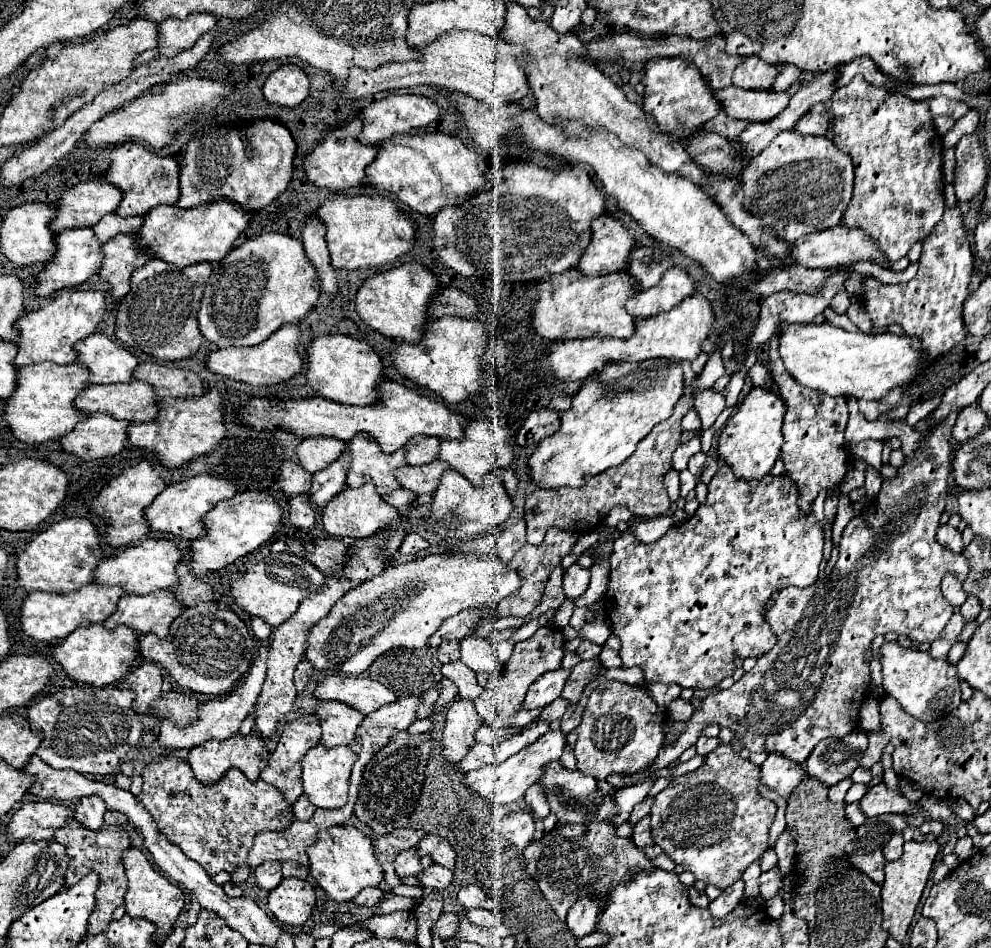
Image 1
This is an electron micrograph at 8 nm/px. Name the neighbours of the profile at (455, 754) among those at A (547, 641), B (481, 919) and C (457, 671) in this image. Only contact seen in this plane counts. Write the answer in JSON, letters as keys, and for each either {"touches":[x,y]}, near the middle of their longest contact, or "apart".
{"A":{"touches":[478,713]},"B":"apart","C":{"touches":[467,699]}}

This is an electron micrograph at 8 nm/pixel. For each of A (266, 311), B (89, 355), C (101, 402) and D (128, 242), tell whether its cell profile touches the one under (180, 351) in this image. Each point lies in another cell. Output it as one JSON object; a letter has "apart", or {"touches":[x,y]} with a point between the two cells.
{"A":{"touches":[199,304]},"B":{"touches":[122,345]},"C":"apart","D":{"touches":[130,278]}}

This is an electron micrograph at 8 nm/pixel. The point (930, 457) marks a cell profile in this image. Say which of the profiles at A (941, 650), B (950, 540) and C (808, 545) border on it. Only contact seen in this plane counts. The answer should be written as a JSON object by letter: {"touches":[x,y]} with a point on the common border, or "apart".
{"A":{"touches":[943,629]},"B":{"touches":[943,545]},"C":{"touches":[765,617]}}

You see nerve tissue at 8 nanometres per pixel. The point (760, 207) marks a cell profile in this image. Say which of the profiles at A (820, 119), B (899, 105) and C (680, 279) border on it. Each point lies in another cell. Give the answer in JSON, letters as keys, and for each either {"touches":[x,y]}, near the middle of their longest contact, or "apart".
{"A":{"touches":[809,135]},"B":{"touches":[853,173]},"C":"apart"}

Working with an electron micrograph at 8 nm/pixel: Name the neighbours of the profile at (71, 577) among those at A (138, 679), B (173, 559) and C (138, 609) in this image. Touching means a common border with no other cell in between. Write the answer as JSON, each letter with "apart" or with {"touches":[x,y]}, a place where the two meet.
{"A":"apart","B":{"touches":[94,569]},"C":"apart"}

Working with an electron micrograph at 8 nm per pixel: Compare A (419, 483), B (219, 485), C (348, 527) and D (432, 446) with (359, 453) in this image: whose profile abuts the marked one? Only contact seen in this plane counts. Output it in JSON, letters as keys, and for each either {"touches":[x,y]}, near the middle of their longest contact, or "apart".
{"A":{"touches":[395,477]},"B":"apart","C":{"touches":[362,483]},"D":{"touches":[404,456]}}

